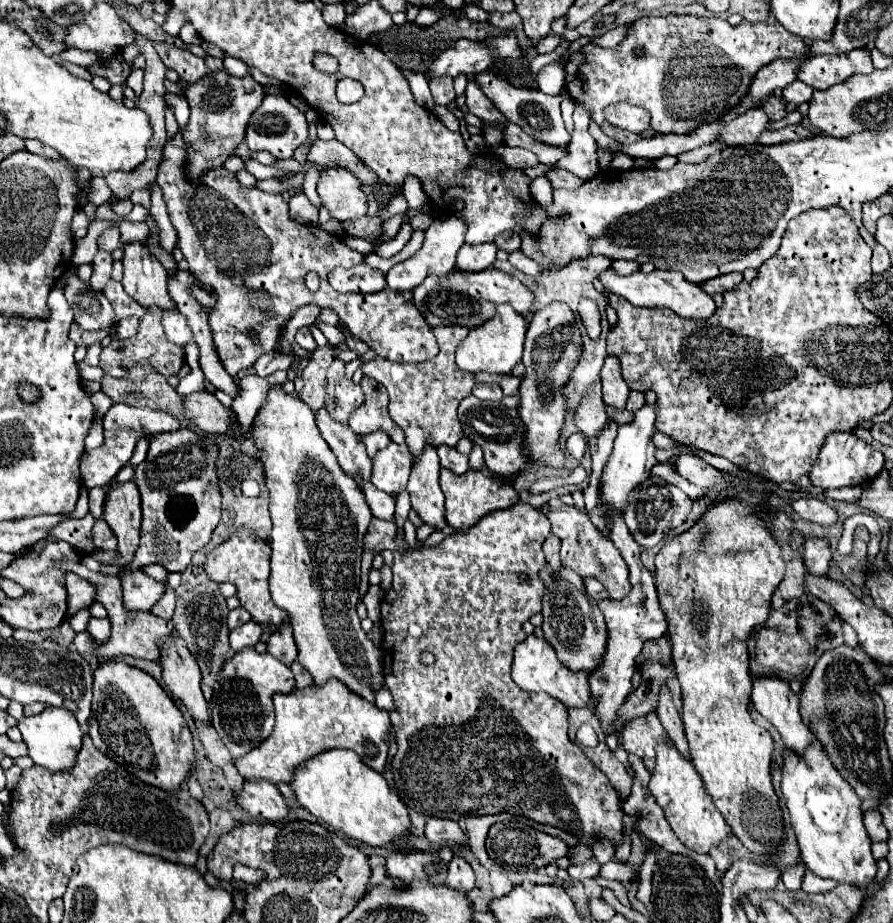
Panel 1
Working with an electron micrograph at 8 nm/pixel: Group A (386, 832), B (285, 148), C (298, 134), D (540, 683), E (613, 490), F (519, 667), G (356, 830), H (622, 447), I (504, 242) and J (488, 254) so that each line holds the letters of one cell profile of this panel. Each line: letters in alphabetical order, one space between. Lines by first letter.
A G
B C
D F
E H
I
J

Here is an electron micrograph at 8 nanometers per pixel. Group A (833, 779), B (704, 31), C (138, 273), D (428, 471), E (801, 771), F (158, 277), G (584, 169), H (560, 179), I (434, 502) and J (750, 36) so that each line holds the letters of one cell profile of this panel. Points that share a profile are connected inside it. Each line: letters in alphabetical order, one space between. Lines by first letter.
A E
B J
C F
D I
G
H

